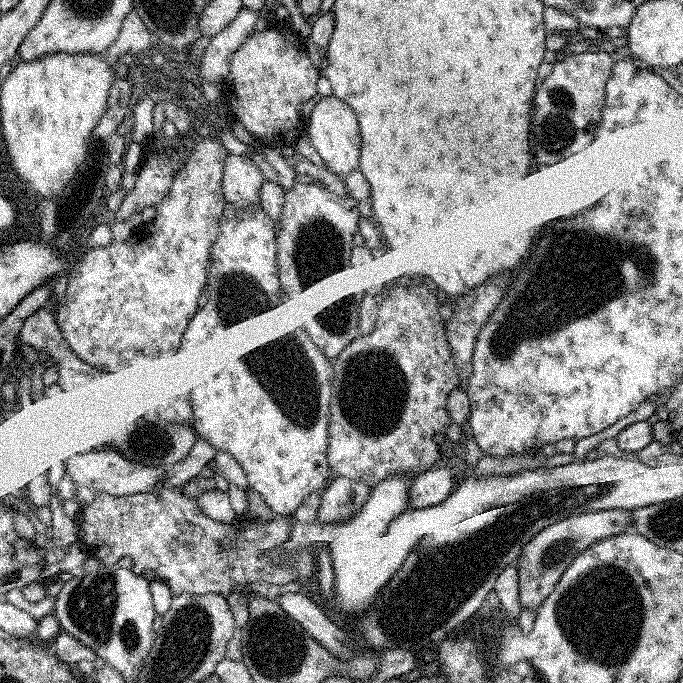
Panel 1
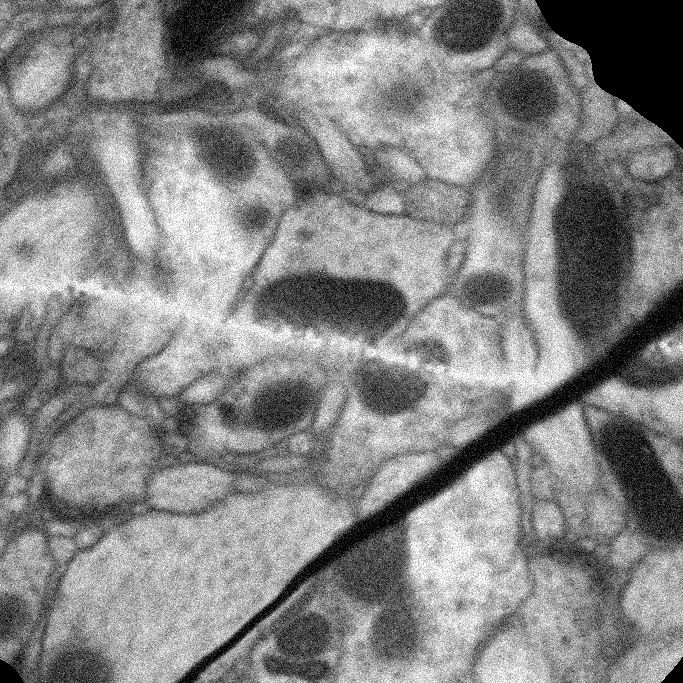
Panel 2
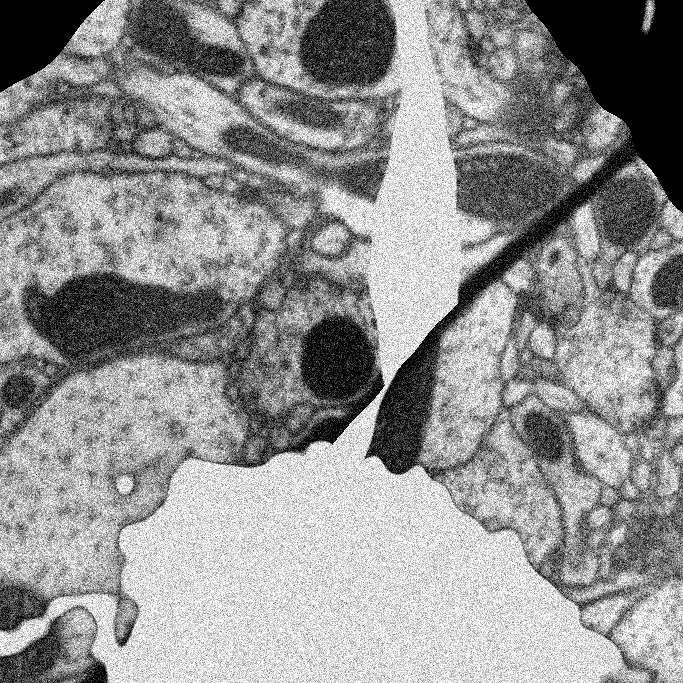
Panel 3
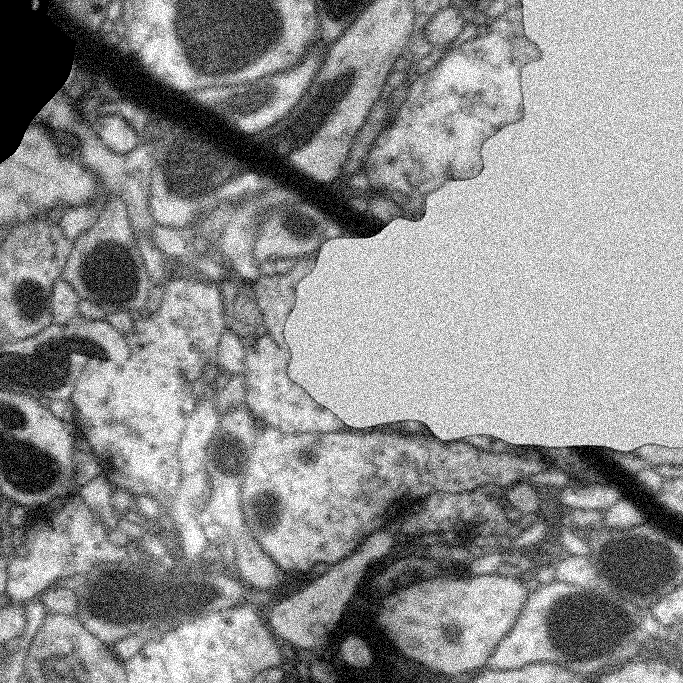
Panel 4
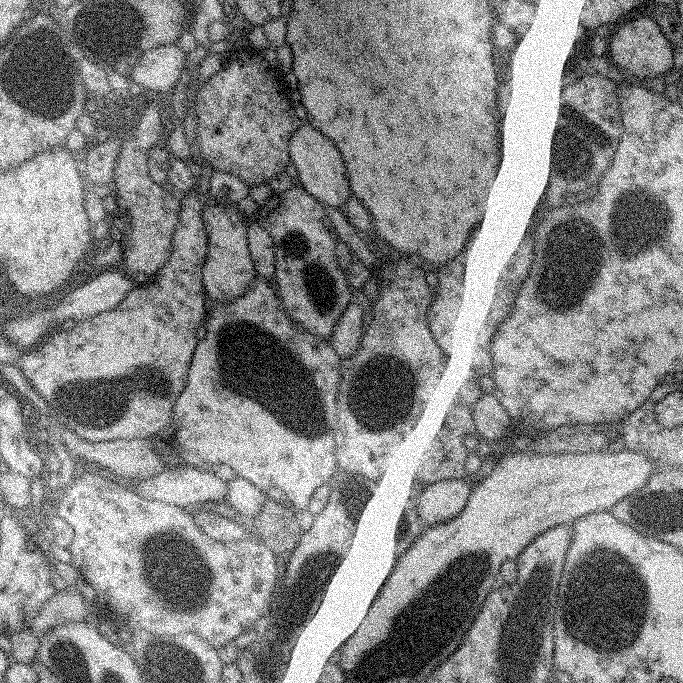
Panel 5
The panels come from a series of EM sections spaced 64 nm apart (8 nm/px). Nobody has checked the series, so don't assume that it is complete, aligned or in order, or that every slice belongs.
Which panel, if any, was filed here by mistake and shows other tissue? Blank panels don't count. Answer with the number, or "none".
none

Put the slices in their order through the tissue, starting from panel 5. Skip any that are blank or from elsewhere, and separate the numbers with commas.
5, 2, 4, 1, 3

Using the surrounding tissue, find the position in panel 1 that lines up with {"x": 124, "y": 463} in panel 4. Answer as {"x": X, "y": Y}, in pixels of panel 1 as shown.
{"x": 97, "y": 536}

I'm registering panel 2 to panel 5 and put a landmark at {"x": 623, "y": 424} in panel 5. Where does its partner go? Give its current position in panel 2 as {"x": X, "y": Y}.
{"x": 525, "y": 473}

